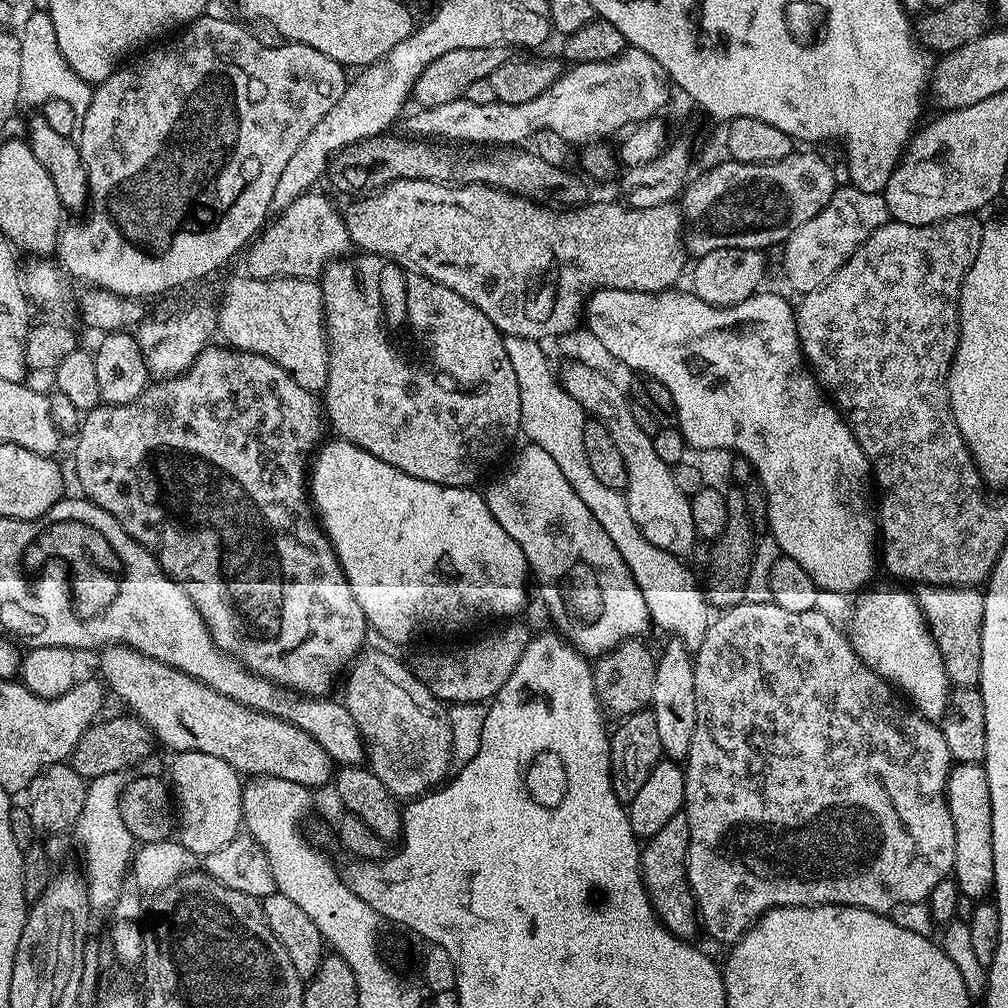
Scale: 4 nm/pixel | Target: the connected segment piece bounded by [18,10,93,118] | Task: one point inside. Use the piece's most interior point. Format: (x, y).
(45, 75)

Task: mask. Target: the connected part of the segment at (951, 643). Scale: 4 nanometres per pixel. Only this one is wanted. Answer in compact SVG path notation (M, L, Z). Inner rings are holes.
M920 586L915 589L914 595L920 604L924 620L928 623L928 629L932 631L938 654L942 654L949 681L958 688L977 687L982 668L984 592L976 586Z

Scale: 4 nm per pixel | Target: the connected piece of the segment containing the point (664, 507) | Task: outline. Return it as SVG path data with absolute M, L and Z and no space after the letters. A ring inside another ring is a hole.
M561 363L558 376L566 394L570 394L574 402L581 404L591 419L599 420L602 426L606 426L606 430L614 438L614 446L618 446L622 453L622 462L626 462L628 475L626 499L630 518L634 518L646 542L675 556L687 557L687 552L698 544L692 501L689 496L678 490L673 467L658 458L652 437L639 428L638 421L634 419L633 401L623 392L617 391L606 374L588 369L585 365Z

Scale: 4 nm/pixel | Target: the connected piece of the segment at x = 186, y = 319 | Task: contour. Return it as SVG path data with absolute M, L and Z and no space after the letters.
M190 304L176 310L164 310L156 313L152 318L142 320L137 327L136 337L139 348L143 350L144 361L147 362L149 373L156 378L167 378L178 376L185 372L193 364L198 354L204 347L209 345L210 336L215 331L215 311L212 311L204 304Z

